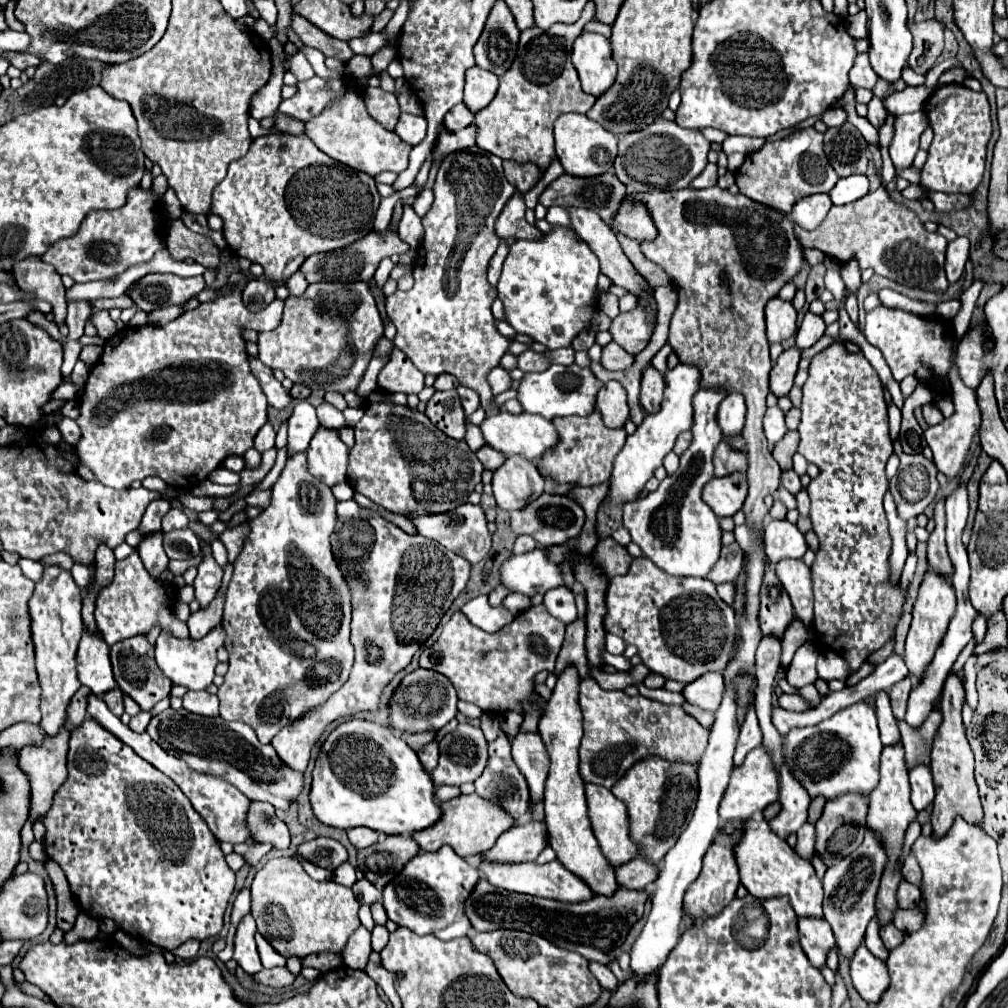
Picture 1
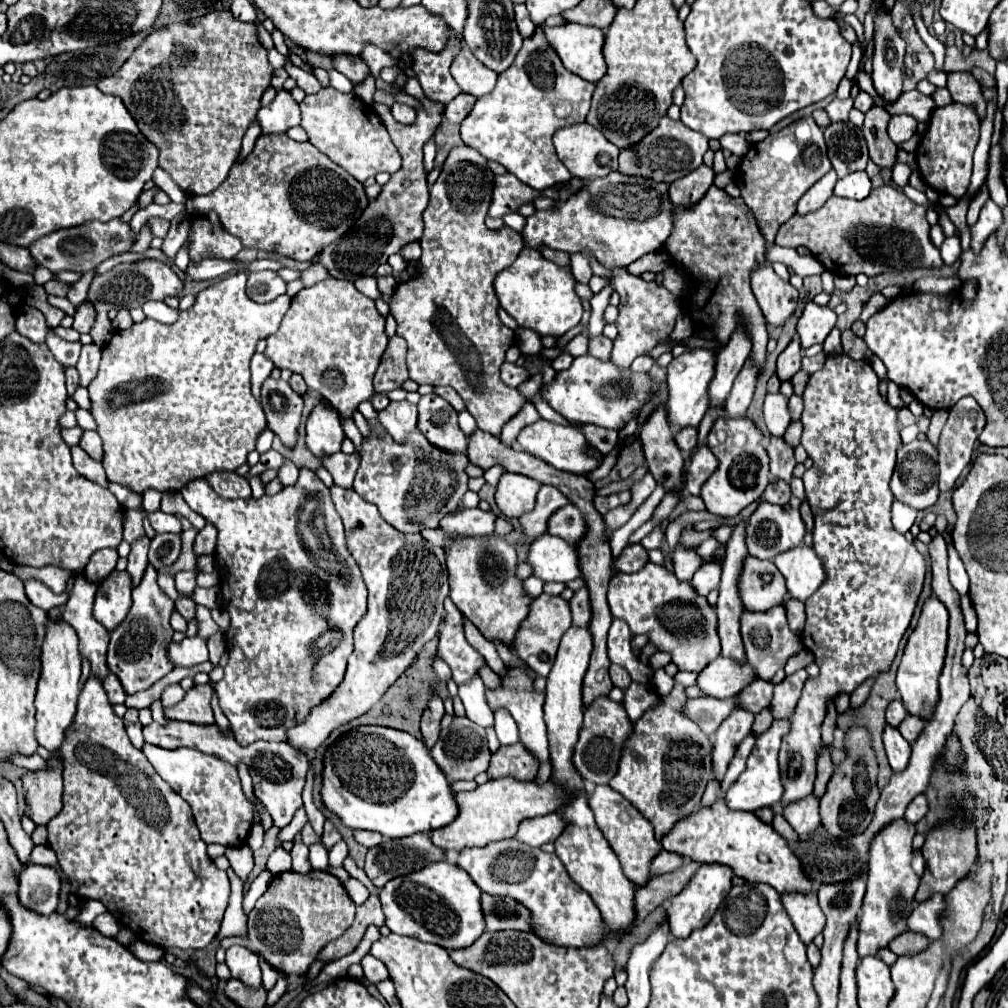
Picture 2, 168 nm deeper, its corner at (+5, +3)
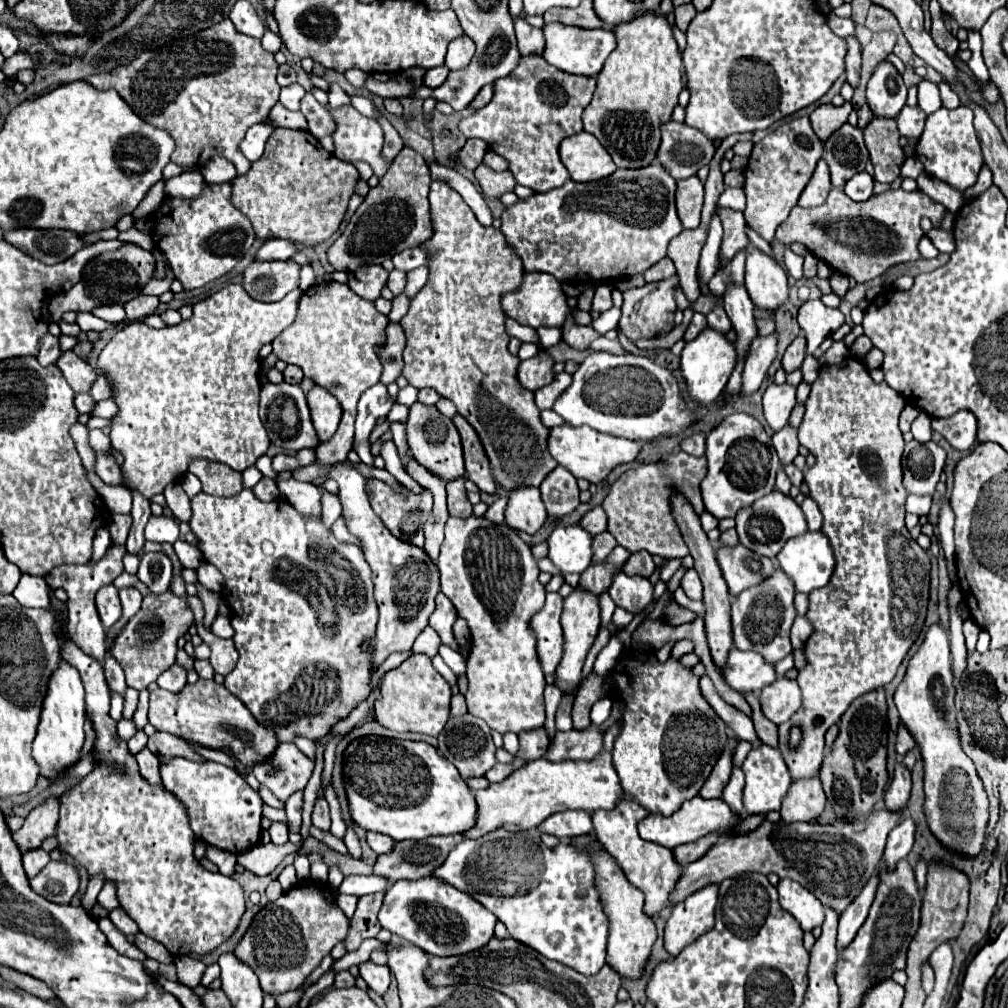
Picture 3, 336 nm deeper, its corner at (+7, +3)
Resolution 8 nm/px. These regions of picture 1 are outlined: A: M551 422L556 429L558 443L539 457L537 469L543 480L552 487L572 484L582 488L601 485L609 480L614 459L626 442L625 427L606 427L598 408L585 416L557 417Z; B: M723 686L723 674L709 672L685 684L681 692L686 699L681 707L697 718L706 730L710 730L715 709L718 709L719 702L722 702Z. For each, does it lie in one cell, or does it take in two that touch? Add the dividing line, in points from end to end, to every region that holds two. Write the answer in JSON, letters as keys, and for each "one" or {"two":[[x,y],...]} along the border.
{"A":"one","B":{"two":[[685,704],[694,704],[699,708],[714,712]]}}

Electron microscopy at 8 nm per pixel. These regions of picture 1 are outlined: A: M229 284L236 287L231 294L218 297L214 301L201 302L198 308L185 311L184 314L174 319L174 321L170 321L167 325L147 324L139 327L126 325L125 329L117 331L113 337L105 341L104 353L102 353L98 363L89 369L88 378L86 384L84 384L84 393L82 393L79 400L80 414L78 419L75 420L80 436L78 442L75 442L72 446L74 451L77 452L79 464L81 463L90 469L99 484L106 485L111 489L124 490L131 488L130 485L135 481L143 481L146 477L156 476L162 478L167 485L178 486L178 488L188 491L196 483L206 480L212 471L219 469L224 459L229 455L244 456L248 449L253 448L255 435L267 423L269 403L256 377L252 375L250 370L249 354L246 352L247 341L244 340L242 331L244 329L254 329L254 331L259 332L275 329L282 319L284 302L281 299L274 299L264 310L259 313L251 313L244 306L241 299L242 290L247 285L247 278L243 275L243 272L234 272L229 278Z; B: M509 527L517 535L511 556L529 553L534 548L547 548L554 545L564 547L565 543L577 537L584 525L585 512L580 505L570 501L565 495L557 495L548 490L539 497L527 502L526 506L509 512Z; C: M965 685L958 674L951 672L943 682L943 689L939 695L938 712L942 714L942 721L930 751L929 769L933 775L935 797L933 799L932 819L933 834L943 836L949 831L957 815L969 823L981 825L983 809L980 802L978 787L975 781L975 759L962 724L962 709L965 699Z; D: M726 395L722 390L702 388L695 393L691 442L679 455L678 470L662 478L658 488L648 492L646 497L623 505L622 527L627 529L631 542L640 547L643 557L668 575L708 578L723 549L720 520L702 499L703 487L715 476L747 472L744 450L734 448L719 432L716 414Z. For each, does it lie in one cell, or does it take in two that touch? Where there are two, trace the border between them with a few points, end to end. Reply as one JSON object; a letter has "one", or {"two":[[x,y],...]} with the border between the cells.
{"A":"one","B":{"two":[[517,536],[521,534],[529,535],[537,547]]},"C":"one","D":{"two":[[723,440],[713,451],[712,464],[715,475]]}}

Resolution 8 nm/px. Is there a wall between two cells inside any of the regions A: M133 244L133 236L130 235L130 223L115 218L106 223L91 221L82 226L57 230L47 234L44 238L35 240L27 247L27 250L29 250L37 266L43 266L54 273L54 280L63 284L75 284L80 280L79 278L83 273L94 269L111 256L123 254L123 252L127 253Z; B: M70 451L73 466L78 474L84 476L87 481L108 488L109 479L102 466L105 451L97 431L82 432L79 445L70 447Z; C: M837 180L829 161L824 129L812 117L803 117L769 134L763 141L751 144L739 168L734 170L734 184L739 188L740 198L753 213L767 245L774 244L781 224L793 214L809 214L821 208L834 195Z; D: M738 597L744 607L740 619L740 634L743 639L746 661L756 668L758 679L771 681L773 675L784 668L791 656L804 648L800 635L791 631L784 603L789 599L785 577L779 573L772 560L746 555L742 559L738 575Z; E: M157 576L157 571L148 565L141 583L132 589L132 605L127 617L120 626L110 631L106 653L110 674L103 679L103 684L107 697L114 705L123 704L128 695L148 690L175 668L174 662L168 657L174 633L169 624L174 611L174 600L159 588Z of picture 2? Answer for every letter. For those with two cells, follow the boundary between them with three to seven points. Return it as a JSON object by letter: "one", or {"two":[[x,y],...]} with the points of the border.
{"A":{"two":[[54,273],[62,269],[79,270],[82,273]]},"B":{"two":[[79,445],[91,458],[101,463]]},"C":{"two":[[831,169],[797,201],[795,207],[797,212]]},"D":{"two":[[783,603],[777,602],[761,611],[744,609]]},"E":{"two":[[110,672],[115,675],[128,694]]}}

